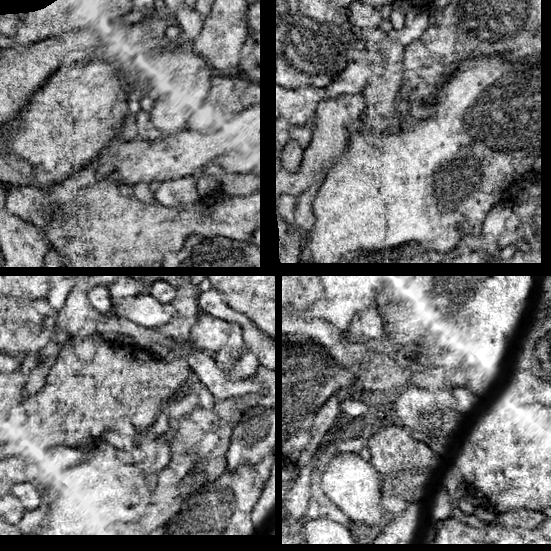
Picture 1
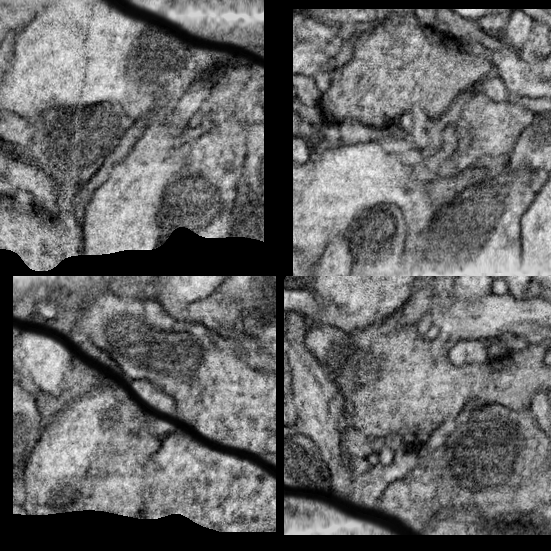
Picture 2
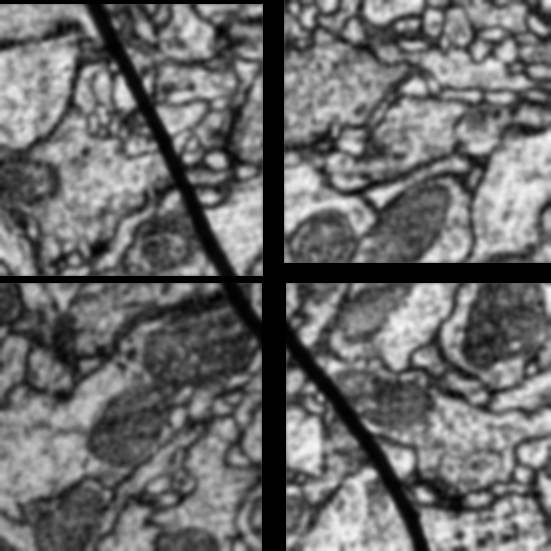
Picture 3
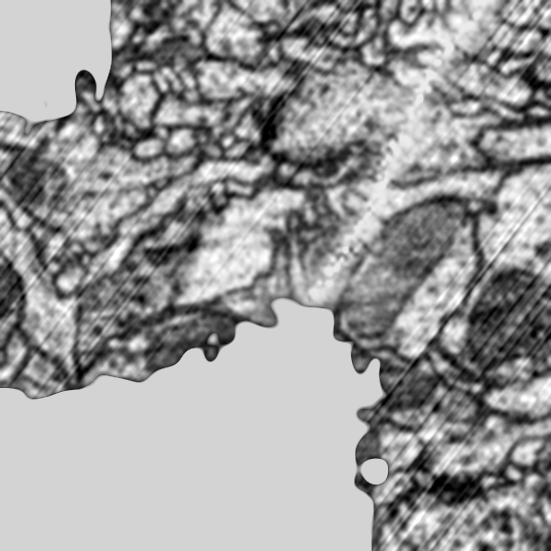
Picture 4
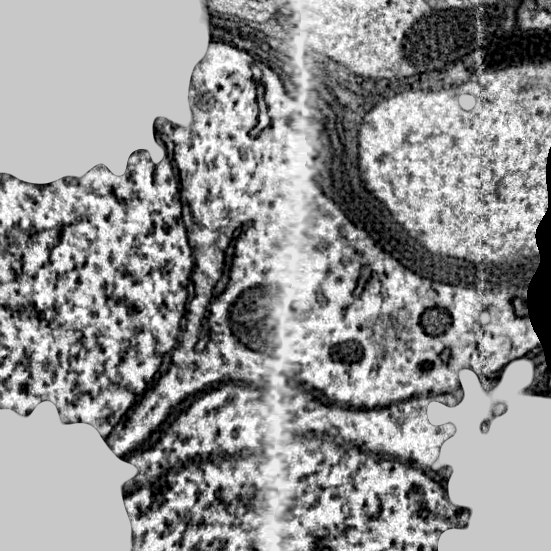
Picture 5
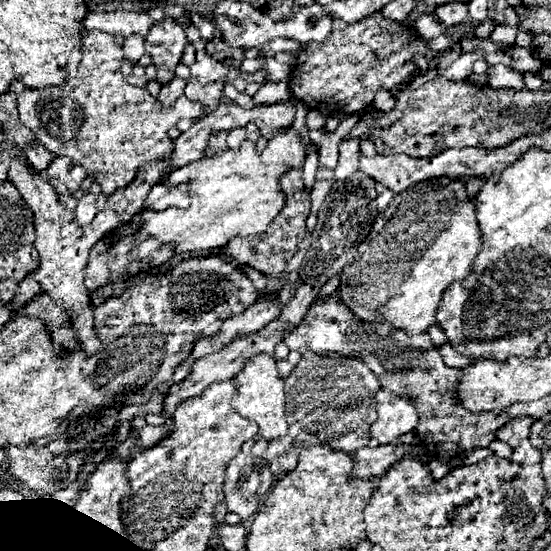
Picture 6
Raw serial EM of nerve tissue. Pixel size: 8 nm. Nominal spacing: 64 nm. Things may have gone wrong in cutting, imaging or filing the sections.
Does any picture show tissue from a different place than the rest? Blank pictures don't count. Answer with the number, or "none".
5

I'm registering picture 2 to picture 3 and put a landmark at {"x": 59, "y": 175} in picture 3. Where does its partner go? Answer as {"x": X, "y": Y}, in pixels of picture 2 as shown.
{"x": 385, "y": 368}

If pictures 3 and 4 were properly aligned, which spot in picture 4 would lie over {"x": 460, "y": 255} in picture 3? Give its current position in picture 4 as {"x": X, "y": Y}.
{"x": 470, "y": 269}

